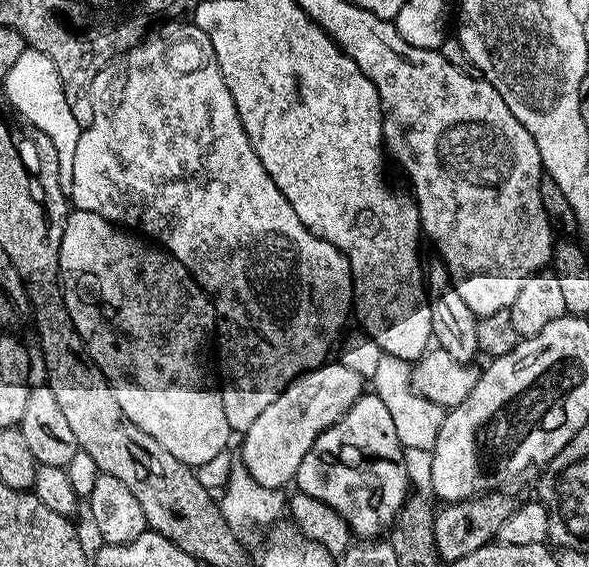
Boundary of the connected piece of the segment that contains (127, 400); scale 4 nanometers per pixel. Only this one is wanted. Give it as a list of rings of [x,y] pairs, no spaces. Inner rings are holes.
[[[74,209],[66,214],[66,226],[64,227],[64,239],[60,243],[60,280],[62,282],[62,294],[66,300],[68,311],[72,315],[72,323],[76,331],[81,335],[87,351],[90,352],[90,358],[100,367],[100,371],[110,381],[114,388],[116,400],[120,403],[120,408],[124,410],[124,415],[140,427],[140,431],[148,431],[164,451],[171,455],[176,455],[186,465],[197,467],[208,463],[208,459],[216,455],[227,452],[232,431],[228,427],[228,418],[224,416],[224,407],[222,406],[222,391],[217,384],[210,385],[210,353],[205,349],[205,345],[211,344],[212,338],[216,333],[216,318],[214,315],[214,303],[206,296],[206,292],[200,286],[187,283],[182,285],[184,270],[182,265],[170,253],[147,243],[141,236],[119,227],[114,222],[96,215],[92,211],[83,209]]]

